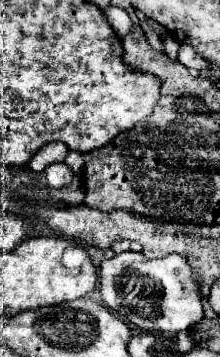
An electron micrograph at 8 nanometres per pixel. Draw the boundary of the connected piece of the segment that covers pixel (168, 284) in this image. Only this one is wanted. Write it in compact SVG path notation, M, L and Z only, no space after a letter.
M118 253L110 259L104 259L100 263L100 275L102 275L102 301L114 309L126 323L136 325L142 331L148 333L180 333L196 323L202 321L204 309L202 309L202 297L200 297L200 283L196 281L194 273L190 269L184 269L188 261L184 257L178 257L176 253L166 255L162 259L146 259L142 253Z

